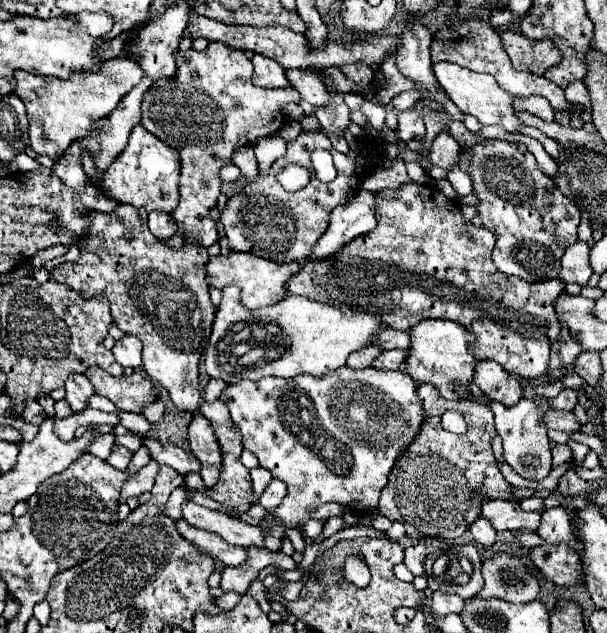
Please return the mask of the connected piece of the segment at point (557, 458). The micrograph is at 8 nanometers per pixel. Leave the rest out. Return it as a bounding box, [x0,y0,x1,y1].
[553,445,573,467]

